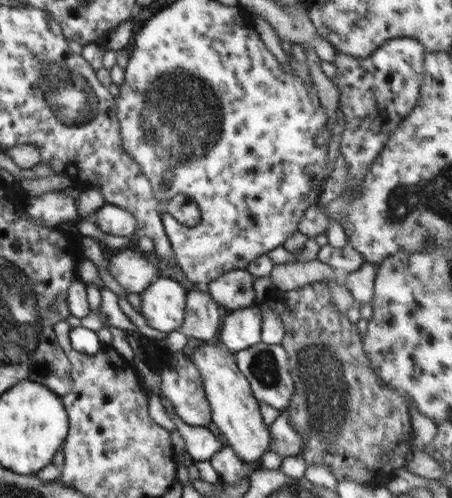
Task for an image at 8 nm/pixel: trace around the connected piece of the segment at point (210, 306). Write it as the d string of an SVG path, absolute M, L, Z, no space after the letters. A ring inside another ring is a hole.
M193 288L186 298L186 316L177 331L200 340L219 340L225 309L212 295L204 290Z

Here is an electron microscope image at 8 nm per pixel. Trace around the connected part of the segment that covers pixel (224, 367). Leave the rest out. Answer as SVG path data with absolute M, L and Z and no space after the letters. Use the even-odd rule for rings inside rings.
M219 344L198 346L190 356L204 379L206 397L211 407L212 423L221 431L229 448L247 467L260 464L272 443L267 425L263 422L259 402L253 396L248 379L236 366L234 355Z

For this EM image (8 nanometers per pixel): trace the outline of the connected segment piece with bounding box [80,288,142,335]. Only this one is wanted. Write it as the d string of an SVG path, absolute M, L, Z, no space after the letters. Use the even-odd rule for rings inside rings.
M102 288L100 296L102 301L98 313L89 312L88 316L81 318L82 327L96 332L103 327L113 326L126 332L131 331L142 335L138 327L121 310L115 292L108 290L108 288Z

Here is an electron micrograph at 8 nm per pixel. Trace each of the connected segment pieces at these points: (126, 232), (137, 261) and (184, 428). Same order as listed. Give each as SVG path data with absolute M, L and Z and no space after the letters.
M106 203L95 212L95 216L97 219L94 222L96 222L98 228L108 235L131 238L134 230L136 230L134 215L128 213L121 206Z
M126 249L107 256L107 272L127 293L141 294L158 279L159 272L154 262L150 262L148 254Z
M167 412L171 416L171 420L176 430L186 442L187 454L194 462L210 461L212 456L219 452L223 447L223 443L216 436L212 435L209 427L189 426L185 424L178 416L172 412Z

